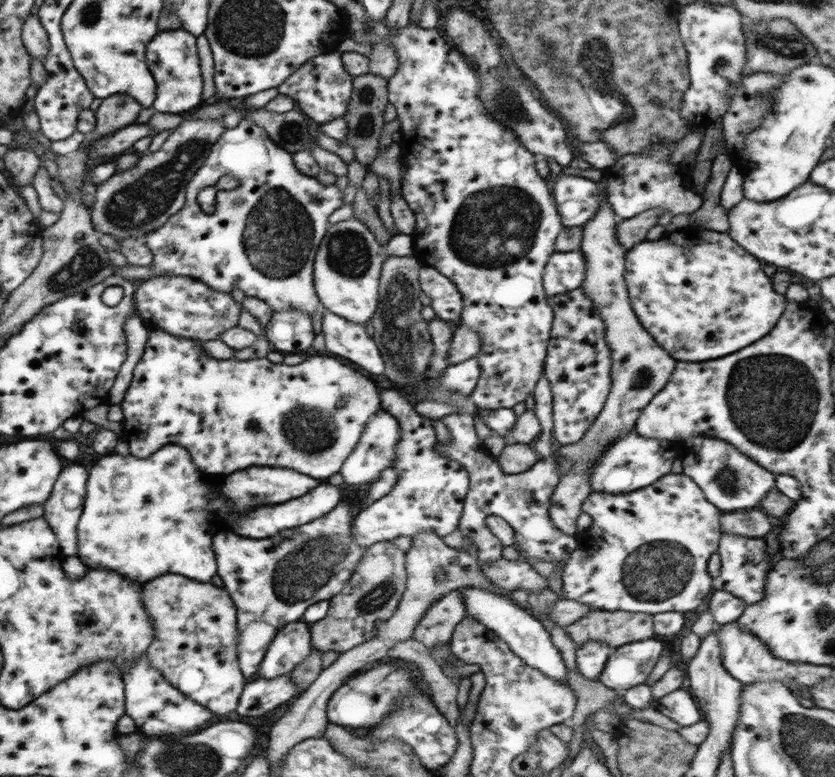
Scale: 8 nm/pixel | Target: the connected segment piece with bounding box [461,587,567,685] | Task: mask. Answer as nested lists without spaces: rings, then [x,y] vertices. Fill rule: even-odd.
[[[462,588],[467,612],[474,620],[487,626],[494,631],[502,641],[508,644],[510,651],[518,656],[531,668],[538,669],[546,677],[554,679],[562,685],[566,685],[566,666],[562,659],[560,650],[552,644],[551,634],[542,625],[542,622],[535,619],[531,613],[516,605],[512,599],[505,594],[496,594],[487,588]]]

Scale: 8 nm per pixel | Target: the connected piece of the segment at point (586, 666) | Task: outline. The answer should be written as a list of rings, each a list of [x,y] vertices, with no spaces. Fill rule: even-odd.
[[[586,641],[576,649],[576,666],[586,679],[598,681],[607,659],[613,652],[604,642]]]

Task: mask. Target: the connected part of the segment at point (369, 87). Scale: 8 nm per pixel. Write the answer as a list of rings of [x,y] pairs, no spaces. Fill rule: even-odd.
[[[370,72],[362,76],[353,77],[353,89],[351,99],[347,106],[346,119],[349,131],[347,140],[340,140],[340,146],[347,144],[354,148],[355,160],[368,168],[371,162],[378,157],[378,139],[384,128],[384,109],[389,103],[388,98],[388,81],[389,79],[372,74]]]

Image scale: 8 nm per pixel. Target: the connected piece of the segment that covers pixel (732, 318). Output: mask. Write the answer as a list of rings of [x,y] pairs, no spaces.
[[[689,226],[688,229],[682,229],[669,235],[666,234],[656,241],[644,240],[627,251],[625,254],[625,283],[632,309],[636,313],[641,325],[650,333],[650,336],[653,336],[654,340],[677,361],[702,362],[702,360],[722,358],[726,354],[732,354],[732,352],[736,352],[736,350],[740,350],[744,346],[750,346],[752,342],[764,338],[774,328],[774,325],[778,322],[782,313],[784,313],[787,299],[784,295],[774,292],[771,278],[764,273],[762,266],[762,260],[758,260],[758,258],[746,252],[746,249],[732,240],[727,233],[712,232],[712,230]]]

